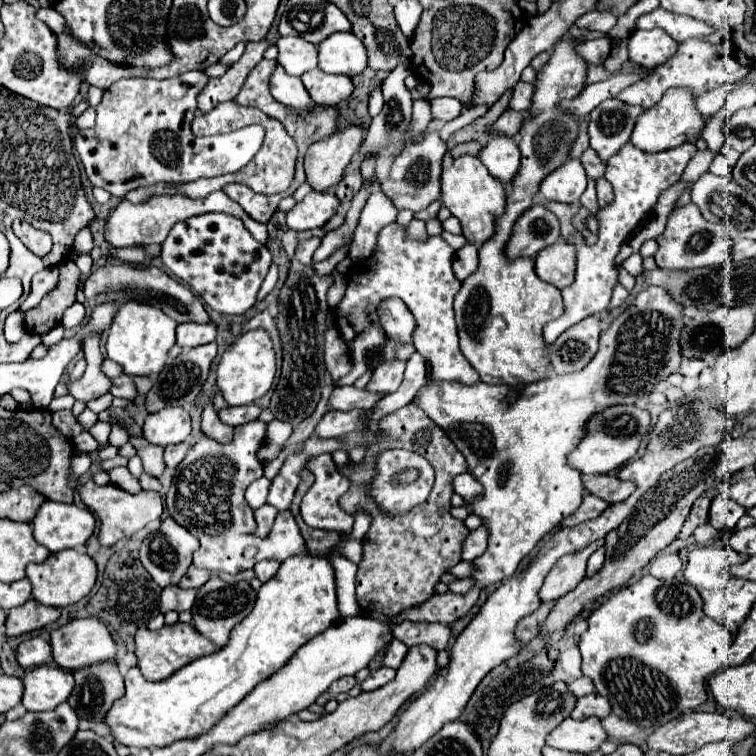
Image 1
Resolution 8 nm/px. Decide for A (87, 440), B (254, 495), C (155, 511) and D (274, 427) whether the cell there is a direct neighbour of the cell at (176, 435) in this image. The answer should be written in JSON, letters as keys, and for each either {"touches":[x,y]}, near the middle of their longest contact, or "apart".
{"A":"apart","B":"apart","C":"apart","D":"apart"}

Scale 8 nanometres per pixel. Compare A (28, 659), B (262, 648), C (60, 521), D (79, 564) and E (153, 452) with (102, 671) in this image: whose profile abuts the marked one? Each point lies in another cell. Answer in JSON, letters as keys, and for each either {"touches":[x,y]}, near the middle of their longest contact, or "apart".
{"A":"apart","B":{"touches":[119,697]},"C":"apart","D":"apart","E":"apart"}

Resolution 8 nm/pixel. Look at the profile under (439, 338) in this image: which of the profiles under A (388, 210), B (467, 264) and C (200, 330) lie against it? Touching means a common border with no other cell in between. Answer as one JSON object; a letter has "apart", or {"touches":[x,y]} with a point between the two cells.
{"A":{"touches":[378,236]},"B":{"touches":[452,268]},"C":"apart"}

